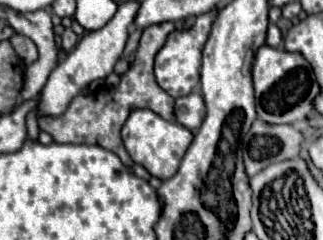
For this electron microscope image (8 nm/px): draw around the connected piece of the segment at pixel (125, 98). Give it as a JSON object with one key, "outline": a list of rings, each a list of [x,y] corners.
{"outline":[[[187,17],[183,21],[169,21],[169,23],[157,23],[157,25],[145,27],[143,37],[139,41],[139,49],[135,51],[137,53],[135,61],[133,61],[131,69],[121,77],[117,87],[107,87],[107,91],[101,89],[101,93],[97,89],[95,93],[73,97],[63,115],[57,115],[57,117],[41,115],[39,117],[39,129],[47,131],[55,143],[71,143],[71,145],[87,143],[87,145],[105,147],[107,151],[113,151],[121,159],[121,163],[125,163],[127,167],[133,167],[135,163],[127,155],[119,131],[121,131],[133,109],[155,109],[155,113],[159,113],[163,119],[175,121],[175,113],[173,113],[175,99],[157,85],[155,73],[153,73],[153,63],[155,63],[155,55],[165,45],[167,37],[177,29],[181,29],[181,31],[189,29],[194,18]]]}

